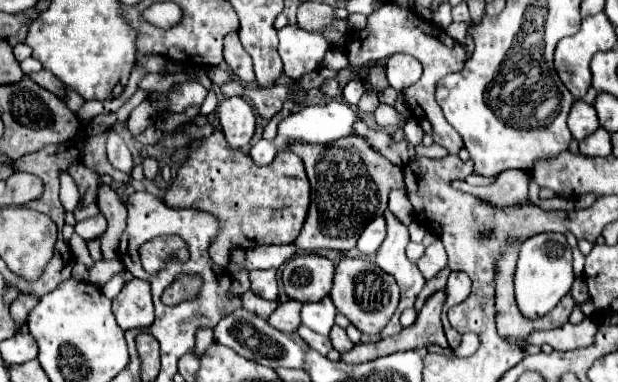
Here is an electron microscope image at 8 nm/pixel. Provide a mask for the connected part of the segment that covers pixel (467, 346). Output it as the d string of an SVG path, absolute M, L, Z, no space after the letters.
M467 332L467 334L463 334L463 342L461 342L461 346L455 350L455 354L457 354L457 356L471 356L477 348L479 348L479 336Z

